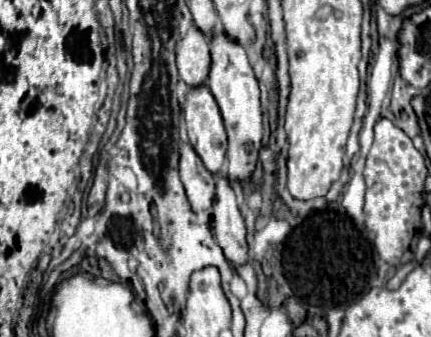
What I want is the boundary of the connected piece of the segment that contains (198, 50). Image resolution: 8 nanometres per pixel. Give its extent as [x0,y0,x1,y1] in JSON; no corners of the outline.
[177,27,209,87]

